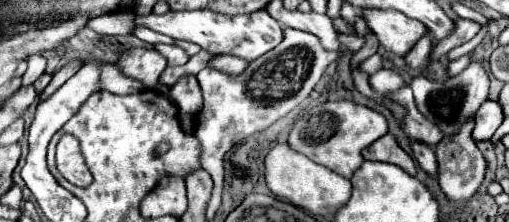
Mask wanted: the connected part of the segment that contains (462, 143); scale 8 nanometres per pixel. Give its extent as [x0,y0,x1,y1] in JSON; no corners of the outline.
[435,123,485,205]

